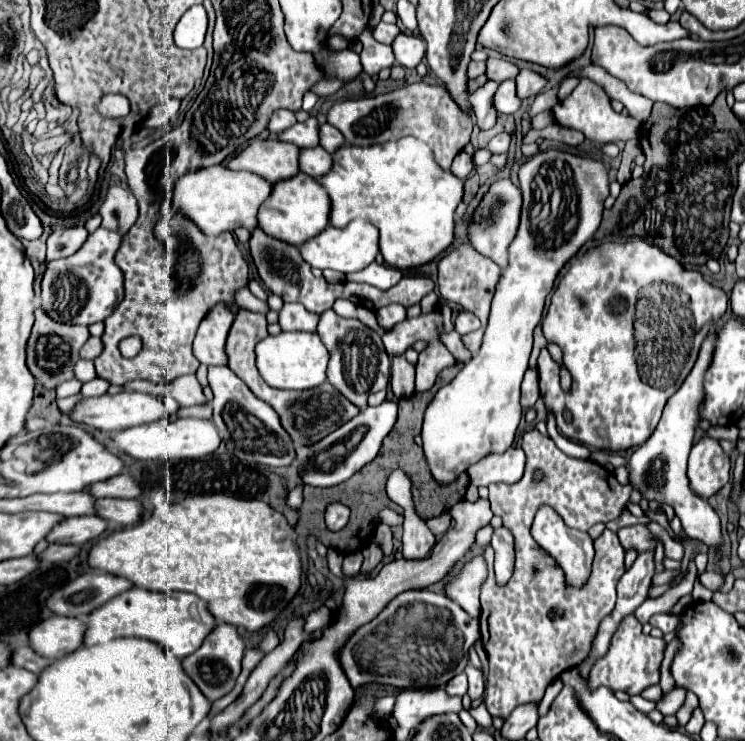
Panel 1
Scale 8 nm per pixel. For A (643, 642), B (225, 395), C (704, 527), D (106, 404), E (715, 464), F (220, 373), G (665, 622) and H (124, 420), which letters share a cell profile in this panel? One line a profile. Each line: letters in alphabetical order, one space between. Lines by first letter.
A
B F
C
D H
E
G

